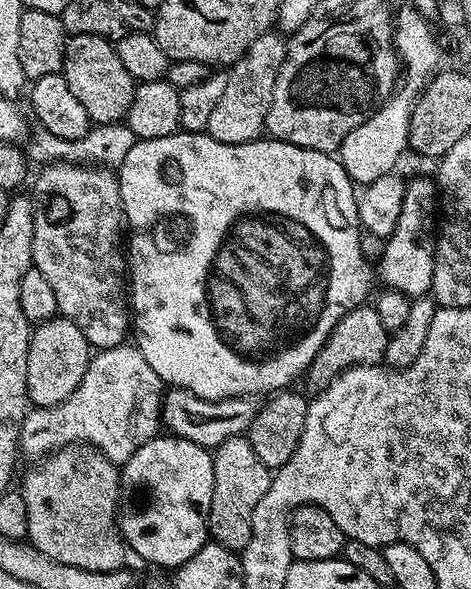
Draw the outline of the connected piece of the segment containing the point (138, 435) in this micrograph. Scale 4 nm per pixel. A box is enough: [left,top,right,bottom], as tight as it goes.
[19,342,165,466]

